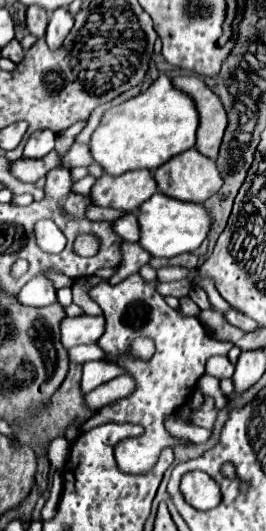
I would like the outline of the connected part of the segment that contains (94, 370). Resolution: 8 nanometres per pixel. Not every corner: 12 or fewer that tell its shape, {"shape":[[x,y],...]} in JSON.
{"shape":[[86,361],[80,389],[90,393],[124,371],[108,361]]}

